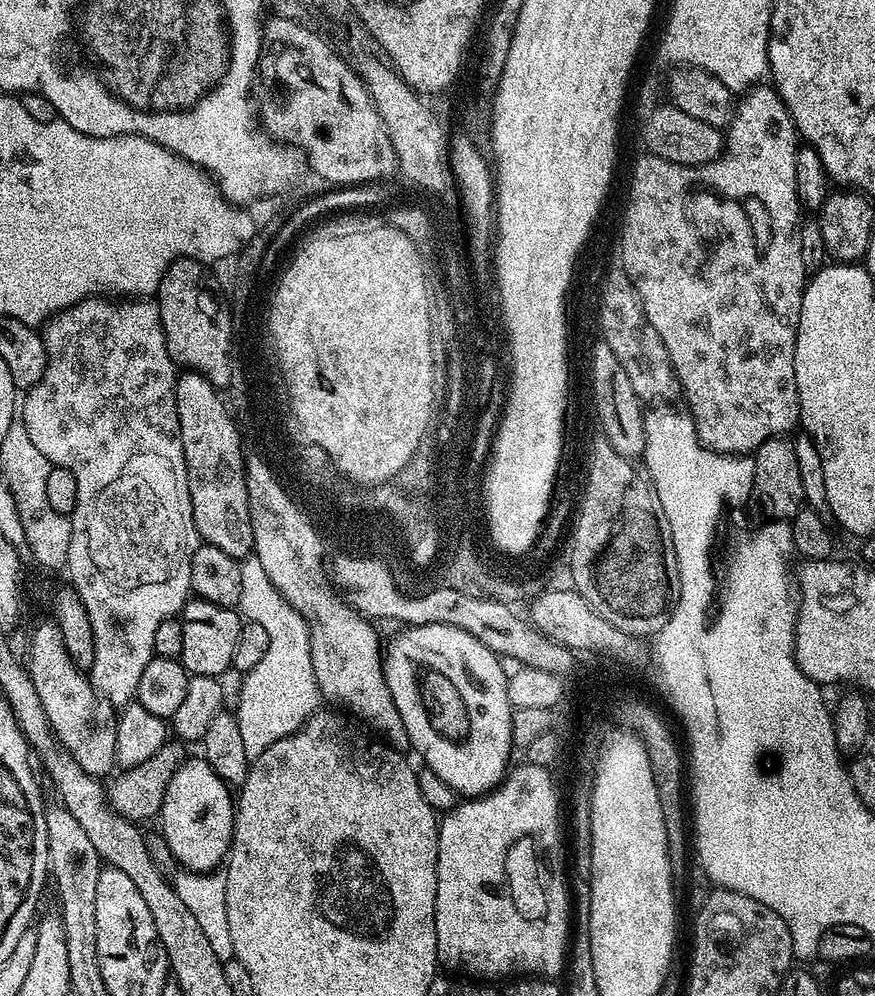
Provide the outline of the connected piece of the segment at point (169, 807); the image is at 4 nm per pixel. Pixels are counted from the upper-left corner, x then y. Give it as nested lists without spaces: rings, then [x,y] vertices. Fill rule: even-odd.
[[[173,782],[170,786],[166,786],[166,794],[158,817],[159,831],[163,833],[181,869],[211,873],[225,863],[232,846],[233,793],[231,796],[228,793],[231,791],[220,782],[215,782],[216,784],[180,783]]]

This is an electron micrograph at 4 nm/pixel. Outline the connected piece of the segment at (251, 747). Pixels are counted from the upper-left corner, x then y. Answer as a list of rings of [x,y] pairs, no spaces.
[[[254,554],[240,561],[240,569],[242,598],[238,611],[245,621],[258,622],[258,626],[264,627],[270,637],[270,646],[262,662],[258,662],[258,666],[243,677],[244,685],[240,688],[240,697],[234,707],[238,731],[242,734],[242,746],[246,746],[246,754],[250,758],[255,758],[262,754],[262,750],[274,746],[274,742],[297,732],[321,707],[322,697],[314,676],[310,634],[304,615],[289,606]]]

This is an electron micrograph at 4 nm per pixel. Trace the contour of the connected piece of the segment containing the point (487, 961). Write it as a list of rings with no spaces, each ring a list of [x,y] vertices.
[[[524,762],[524,763],[521,763],[521,764],[522,764],[522,766],[521,766],[521,768],[516,768],[516,767],[513,767],[513,768],[512,768],[512,769],[511,769],[511,771],[509,771],[509,773],[508,773],[508,775],[507,775],[507,776],[505,776],[505,777],[504,777],[504,780],[503,780],[503,782],[502,782],[502,783],[501,783],[501,784],[500,784],[500,787],[498,787],[498,788],[493,788],[493,789],[492,789],[492,791],[490,791],[490,792],[487,792],[487,794],[486,794],[486,795],[485,795],[485,796],[477,796],[477,797],[475,797],[475,798],[468,798],[468,799],[465,799],[465,800],[464,800],[464,801],[463,801],[463,802],[460,802],[460,803],[457,803],[457,805],[456,805],[456,807],[455,807],[455,808],[453,808],[453,809],[452,809],[452,811],[451,811],[451,812],[449,812],[449,813],[447,813],[447,815],[445,815],[445,816],[444,816],[444,817],[443,817],[443,819],[441,819],[441,820],[440,820],[440,821],[439,821],[439,826],[440,826],[440,833],[439,833],[439,834],[438,834],[438,894],[437,894],[437,895],[436,895],[436,909],[435,909],[435,910],[434,910],[434,930],[435,930],[435,931],[436,931],[436,954],[437,954],[437,957],[438,957],[438,960],[439,960],[439,963],[440,963],[440,964],[441,964],[441,965],[443,965],[443,967],[444,967],[444,964],[445,964],[445,966],[446,966],[446,967],[448,967],[448,968],[453,968],[453,970],[454,970],[454,971],[456,971],[456,972],[453,972],[453,973],[456,973],[456,974],[467,974],[467,975],[468,975],[468,976],[469,976],[469,977],[472,977],[472,978],[496,978],[496,977],[492,977],[492,976],[504,976],[504,977],[500,977],[500,978],[516,978],[516,977],[519,977],[519,976],[520,976],[520,975],[521,975],[521,974],[523,974],[523,975],[524,975],[524,976],[525,976],[525,977],[528,977],[528,978],[556,978],[556,975],[558,975],[558,974],[559,974],[559,972],[560,972],[560,975],[561,975],[561,973],[563,973],[563,972],[564,972],[564,971],[565,971],[565,968],[566,968],[566,957],[567,957],[567,956],[568,956],[568,955],[569,955],[569,952],[570,952],[570,876],[569,876],[569,873],[568,873],[568,872],[567,872],[567,871],[566,871],[566,873],[564,873],[564,838],[565,838],[565,842],[566,842],[566,836],[563,836],[563,834],[562,834],[562,833],[560,833],[560,800],[559,800],[559,798],[558,798],[558,797],[556,797],[556,784],[555,784],[555,782],[554,782],[554,781],[552,781],[552,776],[551,776],[551,775],[552,775],[552,774],[553,774],[553,773],[552,773],[552,772],[551,772],[551,771],[549,771],[549,769],[546,769],[546,768],[543,768],[543,767],[542,767],[542,766],[534,766],[534,765],[533,765],[533,764],[529,764],[529,763],[527,763],[527,762]]]

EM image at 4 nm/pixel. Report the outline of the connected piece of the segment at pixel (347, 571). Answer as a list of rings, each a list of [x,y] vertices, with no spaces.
[[[340,556],[336,565],[331,565],[330,580],[335,589],[338,589],[347,603],[361,615],[379,620],[398,620],[411,626],[413,624],[434,624],[434,618],[438,618],[438,612],[424,612],[424,598],[418,598],[415,594],[404,594],[396,584],[389,568],[382,561],[368,556]]]

